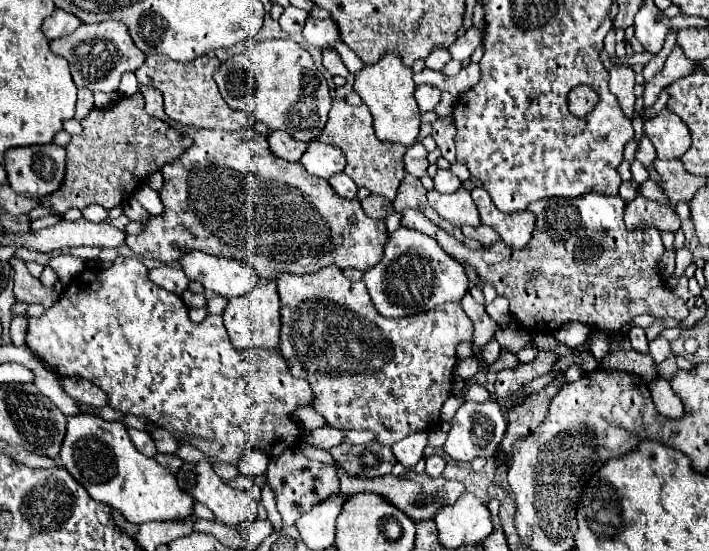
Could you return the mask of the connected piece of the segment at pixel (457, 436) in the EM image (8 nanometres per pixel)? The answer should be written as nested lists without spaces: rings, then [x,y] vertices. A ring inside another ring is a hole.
[[[486,400],[486,402],[464,402],[456,416],[452,418],[452,430],[448,434],[448,440],[444,444],[444,452],[456,460],[456,462],[470,462],[476,456],[492,456],[498,446],[500,440],[504,436],[504,428],[506,428],[506,420],[504,414],[500,410],[500,406],[494,400]]]

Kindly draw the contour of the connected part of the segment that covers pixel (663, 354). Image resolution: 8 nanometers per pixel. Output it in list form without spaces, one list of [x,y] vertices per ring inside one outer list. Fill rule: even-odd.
[[[658,336],[652,344],[650,344],[650,356],[654,358],[656,364],[660,364],[664,358],[668,358],[672,354],[670,350],[670,342],[664,336]]]

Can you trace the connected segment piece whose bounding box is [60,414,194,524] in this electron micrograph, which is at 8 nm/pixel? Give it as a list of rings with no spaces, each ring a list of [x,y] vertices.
[[[94,414],[70,416],[60,460],[96,502],[118,510],[132,524],[178,522],[192,514],[194,498],[178,488],[172,472],[136,450],[122,422],[108,422]]]

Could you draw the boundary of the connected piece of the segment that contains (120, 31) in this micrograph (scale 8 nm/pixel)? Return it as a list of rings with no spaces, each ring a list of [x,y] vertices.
[[[106,20],[100,24],[80,24],[72,34],[52,40],[50,50],[68,60],[76,86],[86,86],[92,92],[114,92],[120,84],[120,76],[128,70],[138,70],[146,58],[144,52],[134,46],[126,26],[116,20]]]

